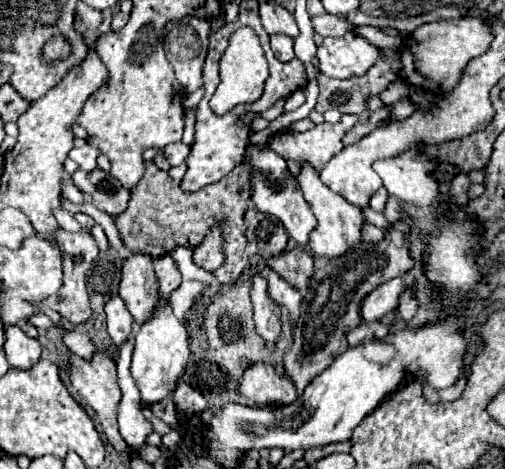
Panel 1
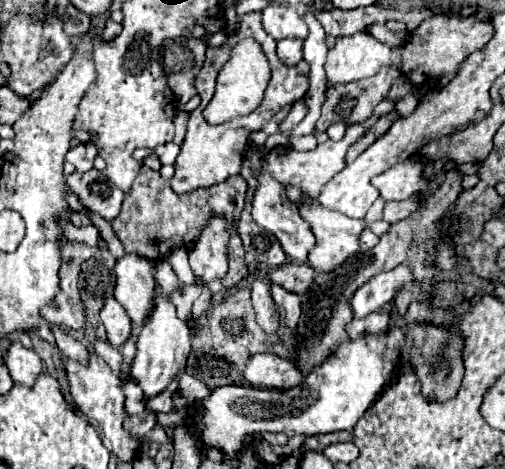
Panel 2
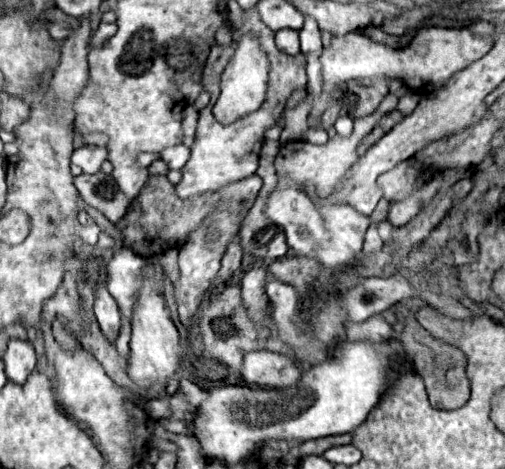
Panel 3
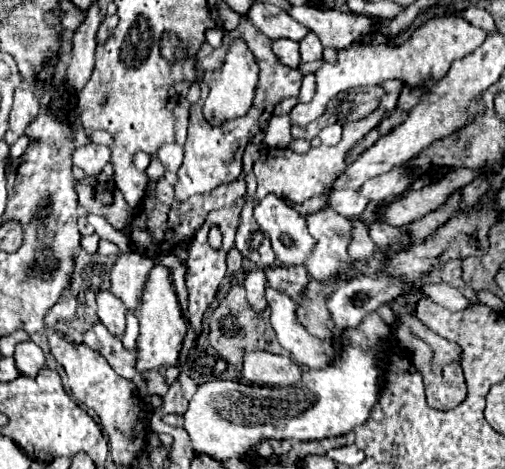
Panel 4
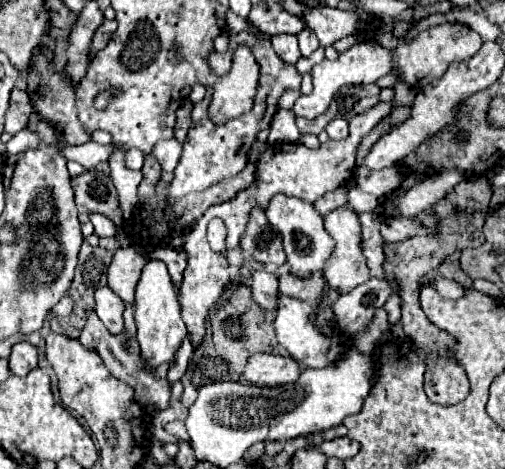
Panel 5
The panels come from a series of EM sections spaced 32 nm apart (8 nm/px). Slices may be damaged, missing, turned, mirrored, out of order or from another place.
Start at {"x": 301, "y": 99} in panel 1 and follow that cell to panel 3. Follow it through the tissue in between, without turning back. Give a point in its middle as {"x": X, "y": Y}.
{"x": 295, "y": 122}

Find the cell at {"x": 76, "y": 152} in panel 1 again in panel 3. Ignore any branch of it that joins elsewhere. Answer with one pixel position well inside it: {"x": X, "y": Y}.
{"x": 89, "y": 157}

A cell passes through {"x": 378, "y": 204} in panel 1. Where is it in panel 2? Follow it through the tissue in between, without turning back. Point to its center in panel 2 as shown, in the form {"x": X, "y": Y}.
{"x": 336, "y": 236}

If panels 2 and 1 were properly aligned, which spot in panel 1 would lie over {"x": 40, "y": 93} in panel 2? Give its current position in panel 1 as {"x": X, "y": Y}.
{"x": 46, "y": 92}

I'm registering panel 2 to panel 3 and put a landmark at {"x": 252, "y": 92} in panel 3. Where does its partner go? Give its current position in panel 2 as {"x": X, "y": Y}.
{"x": 245, "y": 98}

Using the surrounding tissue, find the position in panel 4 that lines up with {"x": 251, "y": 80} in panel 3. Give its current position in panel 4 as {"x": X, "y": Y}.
{"x": 241, "y": 83}

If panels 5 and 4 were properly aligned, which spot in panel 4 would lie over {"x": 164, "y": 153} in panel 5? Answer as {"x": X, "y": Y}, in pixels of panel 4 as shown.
{"x": 165, "y": 154}

